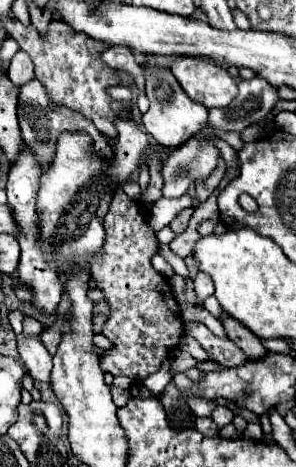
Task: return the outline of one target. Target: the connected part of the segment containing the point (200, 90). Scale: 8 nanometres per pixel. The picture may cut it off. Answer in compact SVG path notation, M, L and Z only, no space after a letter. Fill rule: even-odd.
M176 58L170 70L188 98L206 108L228 106L238 94L236 80L224 66L214 64L212 60Z

